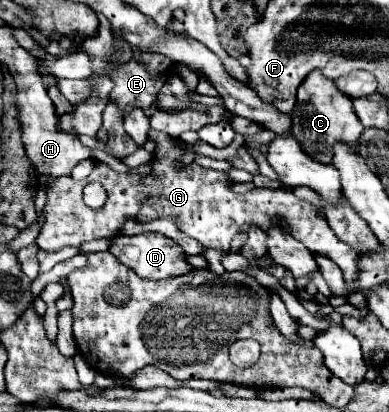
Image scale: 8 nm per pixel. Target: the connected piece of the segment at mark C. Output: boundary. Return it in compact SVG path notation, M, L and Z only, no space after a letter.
M311 72L311 76L307 76L307 80L299 86L297 104L291 110L291 120L293 120L295 140L299 142L303 152L307 152L307 156L311 156L313 160L317 160L321 164L331 164L333 144L337 144L337 142L345 142L351 148L351 152L357 154L357 144L359 144L359 136L363 132L363 126L359 124L359 120L351 108L351 100L347 96L343 96L335 88L335 82L327 80L321 72Z

